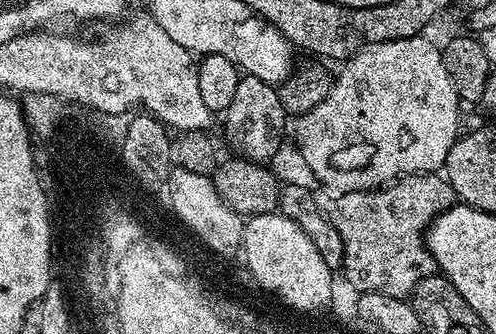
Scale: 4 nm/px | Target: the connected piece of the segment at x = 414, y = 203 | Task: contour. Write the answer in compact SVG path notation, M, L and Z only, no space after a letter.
M441 173L408 174L377 190L344 190L330 197L334 198L324 202L324 213L344 244L340 270L346 273L355 291L380 292L384 296L409 299L416 284L420 284L424 276L435 273L434 258L426 246L425 233L434 219L456 205L454 189Z

